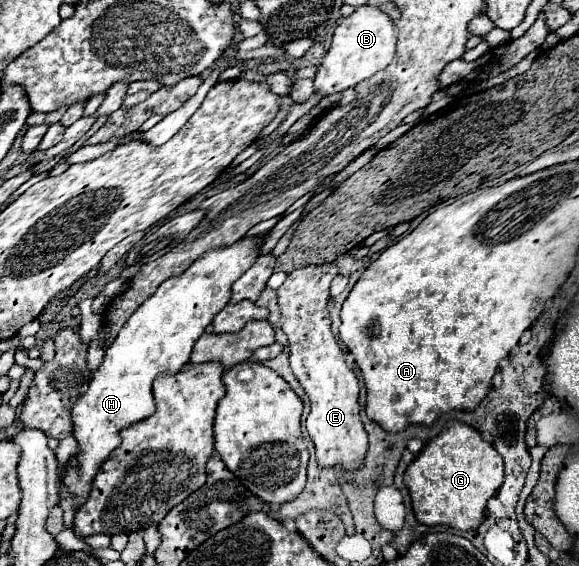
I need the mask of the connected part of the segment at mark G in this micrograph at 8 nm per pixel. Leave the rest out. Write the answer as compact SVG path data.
M449 422L445 426L445 430L431 442L427 442L425 448L421 450L421 454L409 464L409 468L403 476L403 482L409 488L413 512L421 524L451 526L451 528L469 532L469 530L477 530L477 526L483 522L485 506L487 506L489 498L493 498L497 494L497 490L501 488L503 478L505 478L503 460L495 452L495 448L489 442L485 442L481 438L481 434L477 430L473 430L471 426L461 424L461 422Z

